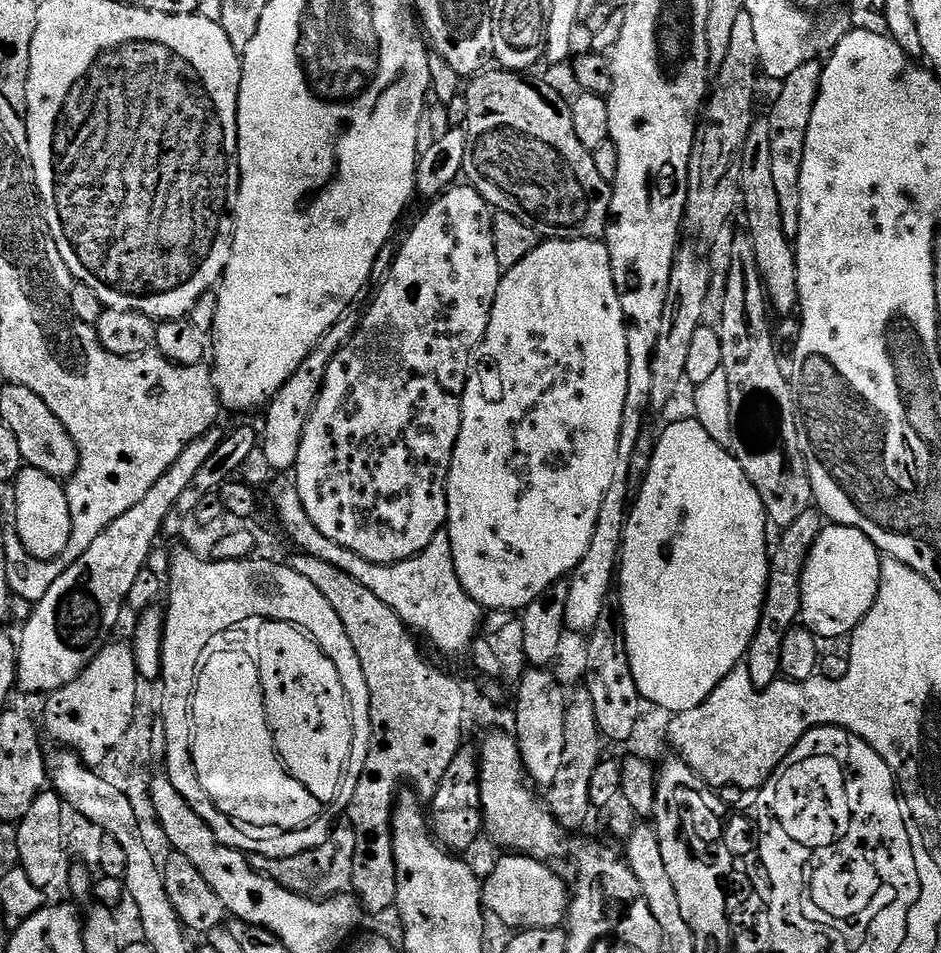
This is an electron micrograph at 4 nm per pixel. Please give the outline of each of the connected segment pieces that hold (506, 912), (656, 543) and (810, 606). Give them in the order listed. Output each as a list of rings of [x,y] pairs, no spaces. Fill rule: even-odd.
[[[504,854],[494,872],[482,880],[485,909],[492,912],[511,930],[525,928],[559,928],[567,921],[570,884],[552,869],[551,863],[532,856]]]
[[[699,420],[671,421],[668,429],[659,433],[657,448],[654,450],[653,461],[650,462],[649,473],[645,476],[645,484],[635,493],[634,503],[628,513],[628,521],[624,523],[624,542],[620,546],[618,557],[618,599],[624,612],[624,629],[626,630],[626,650],[630,654],[630,670],[634,682],[638,686],[641,697],[660,708],[665,708],[668,714],[694,710],[710,695],[718,685],[732,673],[747,657],[748,647],[754,638],[754,630],[758,630],[758,618],[762,618],[764,599],[767,594],[768,563],[770,555],[770,540],[768,528],[770,521],[764,513],[764,503],[748,481],[748,475],[736,457],[725,445],[719,444],[700,425]]]
[[[833,523],[824,526],[813,543],[801,576],[803,627],[824,642],[847,637],[853,632],[876,601],[881,559],[880,549],[862,534],[862,530]]]

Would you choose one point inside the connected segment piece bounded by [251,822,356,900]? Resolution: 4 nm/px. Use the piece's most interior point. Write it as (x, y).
(326, 870)

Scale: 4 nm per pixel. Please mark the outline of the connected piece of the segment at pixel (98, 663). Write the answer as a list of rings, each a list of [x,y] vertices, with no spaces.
[[[110,642],[104,647],[77,676],[74,683],[59,688],[45,699],[47,700],[44,708],[45,731],[48,730],[56,741],[62,743],[59,745],[76,752],[83,763],[91,768],[100,764],[108,752],[119,743],[136,713],[136,690],[140,677],[135,665],[135,657],[131,645],[116,643]]]

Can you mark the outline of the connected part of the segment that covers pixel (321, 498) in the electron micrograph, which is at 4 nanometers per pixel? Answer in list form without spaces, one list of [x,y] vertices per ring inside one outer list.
[[[453,186],[446,192],[441,192],[439,196],[431,201],[432,204],[420,216],[420,221],[413,226],[408,232],[408,237],[404,240],[404,245],[400,248],[400,253],[395,253],[390,269],[390,275],[383,281],[384,284],[376,292],[376,297],[372,300],[372,305],[364,312],[364,317],[359,317],[356,333],[349,338],[348,343],[341,348],[340,353],[330,362],[330,366],[326,370],[326,378],[322,390],[316,399],[314,410],[310,414],[310,418],[306,422],[306,430],[302,434],[302,442],[298,446],[298,458],[296,459],[296,467],[294,469],[294,483],[298,494],[302,498],[302,506],[306,506],[306,514],[310,514],[310,522],[314,522],[314,526],[318,526],[318,530],[322,534],[326,534],[326,538],[330,538],[330,542],[338,542],[338,546],[346,546],[346,550],[354,550],[354,554],[362,554],[362,558],[366,558],[366,562],[374,562],[375,564],[397,564],[411,556],[417,556],[422,550],[426,550],[426,546],[430,546],[430,542],[435,536],[447,525],[448,522],[448,475],[450,474],[450,466],[452,465],[452,455],[454,454],[454,446],[458,442],[458,434],[462,426],[462,402],[464,401],[464,388],[468,384],[470,375],[470,367],[468,363],[472,360],[472,351],[481,347],[484,335],[488,329],[490,322],[490,314],[494,306],[494,298],[498,294],[498,286],[502,270],[498,266],[498,254],[494,254],[494,230],[492,229],[492,217],[494,209],[487,200],[484,199],[482,193],[471,186]]]

